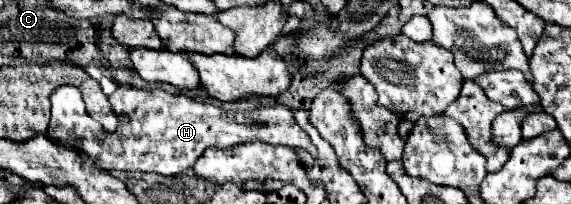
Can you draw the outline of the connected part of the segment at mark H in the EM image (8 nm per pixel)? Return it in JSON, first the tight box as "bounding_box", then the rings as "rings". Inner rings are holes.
{"bounding_box":[49,86,317,176],"rings":[[[59,86],[53,96],[51,96],[51,124],[49,124],[49,136],[53,140],[63,140],[63,142],[73,142],[77,138],[83,140],[83,152],[95,160],[97,168],[103,172],[119,170],[119,172],[157,172],[161,176],[177,176],[189,168],[195,166],[197,158],[203,154],[205,148],[217,146],[217,148],[231,148],[235,144],[245,144],[249,140],[261,140],[271,146],[289,146],[295,150],[305,150],[311,152],[311,156],[317,154],[317,148],[311,144],[309,136],[303,132],[303,128],[295,122],[295,116],[291,108],[287,106],[273,106],[273,108],[257,108],[253,112],[225,112],[213,104],[197,102],[185,94],[169,94],[165,90],[159,92],[149,92],[149,90],[139,90],[133,86],[119,86],[115,94],[109,96],[109,102],[113,106],[113,112],[119,116],[127,116],[127,122],[123,126],[119,124],[117,132],[105,134],[103,128],[99,126],[97,120],[93,120],[85,110],[83,96],[79,88],[75,86]],[[73,106],[79,108],[79,114],[73,114]]]}

